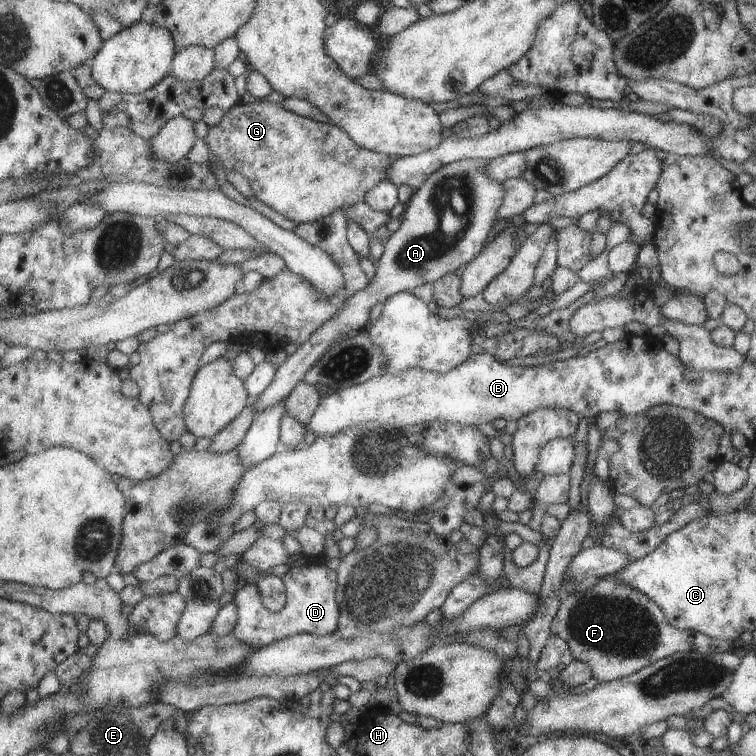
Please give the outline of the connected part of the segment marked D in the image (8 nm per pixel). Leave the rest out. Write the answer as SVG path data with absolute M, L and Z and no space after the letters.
M325 559L305 561L302 567L290 567L281 577L287 597L281 610L271 612L262 604L257 585L249 583L240 588L234 596L236 604L237 622L232 630L232 635L252 647L262 647L295 635L326 635L338 627L339 604L337 601L337 572L325 565Z

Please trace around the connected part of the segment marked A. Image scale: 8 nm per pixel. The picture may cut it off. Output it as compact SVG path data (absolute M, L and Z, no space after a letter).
M486 159L451 161L412 191L400 215L399 227L383 243L384 249L374 266L374 276L368 280L367 286L349 295L330 319L317 327L305 343L301 343L292 355L276 367L273 380L251 405L254 414L284 400L302 381L310 366L329 350L331 343L364 329L369 323L370 308L374 304L382 303L396 292L410 291L425 282L432 283L440 276L452 273L461 264L469 263L482 251L491 222L495 220L495 212L498 212L497 208L504 198L499 181L486 173L485 165Z

